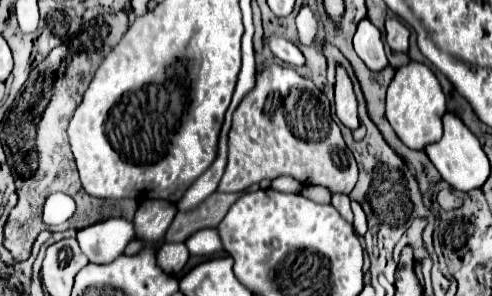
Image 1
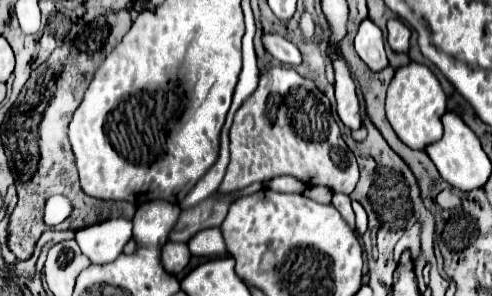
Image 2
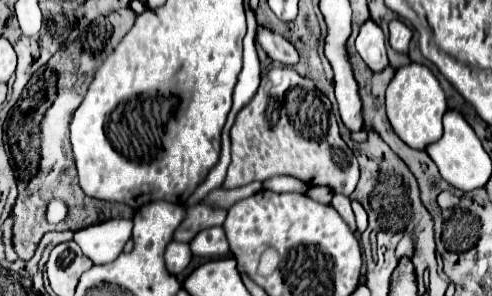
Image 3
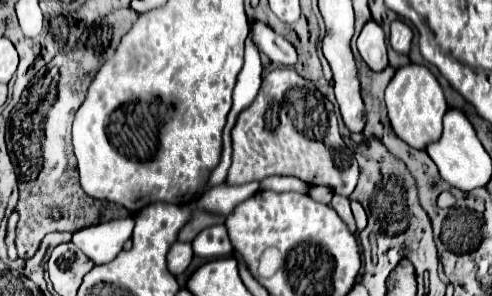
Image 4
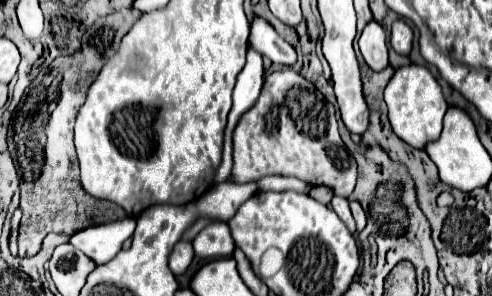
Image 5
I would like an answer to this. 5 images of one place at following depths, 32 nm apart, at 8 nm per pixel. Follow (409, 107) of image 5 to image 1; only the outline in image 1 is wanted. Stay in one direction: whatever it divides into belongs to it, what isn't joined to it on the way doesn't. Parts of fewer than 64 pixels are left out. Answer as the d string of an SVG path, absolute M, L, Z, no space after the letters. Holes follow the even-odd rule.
M410 62L406 66L400 66L396 70L396 76L392 78L388 86L386 96L386 118L392 124L398 138L412 150L424 150L428 144L434 144L442 136L442 116L446 112L446 98L440 88L438 78L434 72L420 64Z

